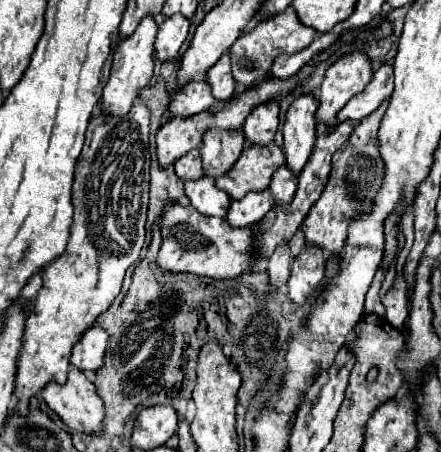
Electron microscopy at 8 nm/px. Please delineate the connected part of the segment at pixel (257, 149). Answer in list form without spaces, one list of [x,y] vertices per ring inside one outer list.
[[[276,143],[264,147],[250,145],[242,151],[230,173],[216,179],[216,187],[232,199],[242,199],[250,191],[264,191],[278,167],[284,165],[284,153]]]

